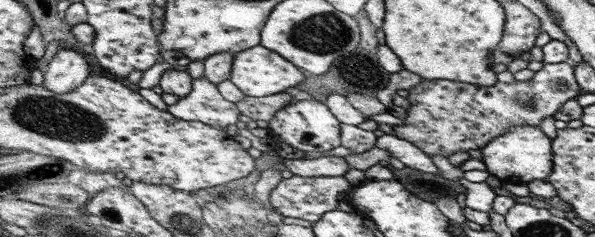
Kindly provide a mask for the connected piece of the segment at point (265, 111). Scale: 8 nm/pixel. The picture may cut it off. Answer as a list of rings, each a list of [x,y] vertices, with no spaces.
[[[288,92],[276,93],[267,97],[245,96],[241,101],[236,103],[238,110],[246,120],[262,119],[269,121],[277,111],[282,110],[294,98]]]

